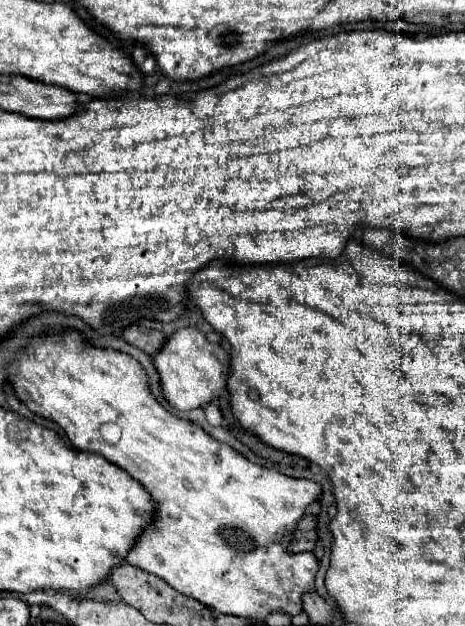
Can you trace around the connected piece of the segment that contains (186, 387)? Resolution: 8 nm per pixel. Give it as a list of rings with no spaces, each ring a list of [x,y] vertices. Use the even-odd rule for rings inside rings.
[[[179,328],[171,336],[167,336],[163,348],[159,348],[157,354],[151,356],[153,366],[161,380],[161,392],[165,400],[177,408],[177,410],[193,410],[199,406],[205,406],[213,400],[217,392],[225,392],[225,376],[229,372],[229,358],[227,352],[207,342],[205,334],[197,328]],[[225,374],[225,376],[223,376]]]

